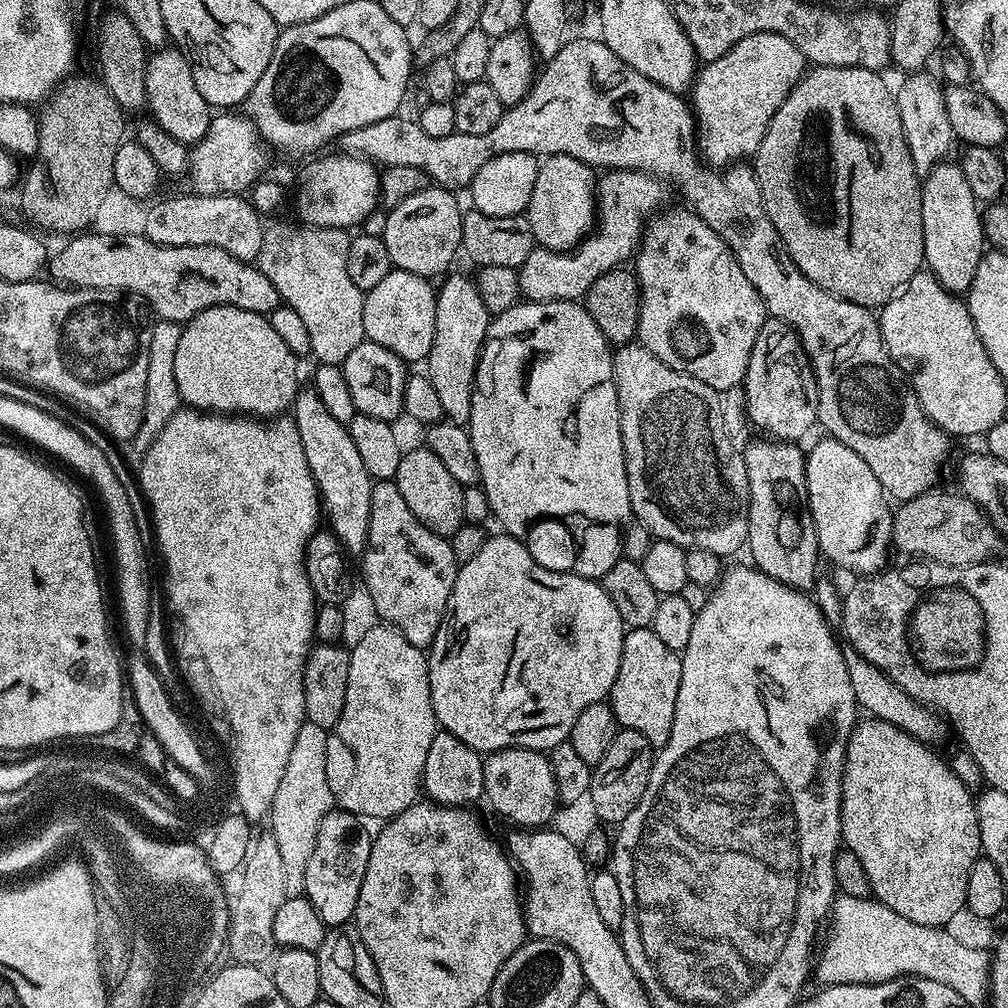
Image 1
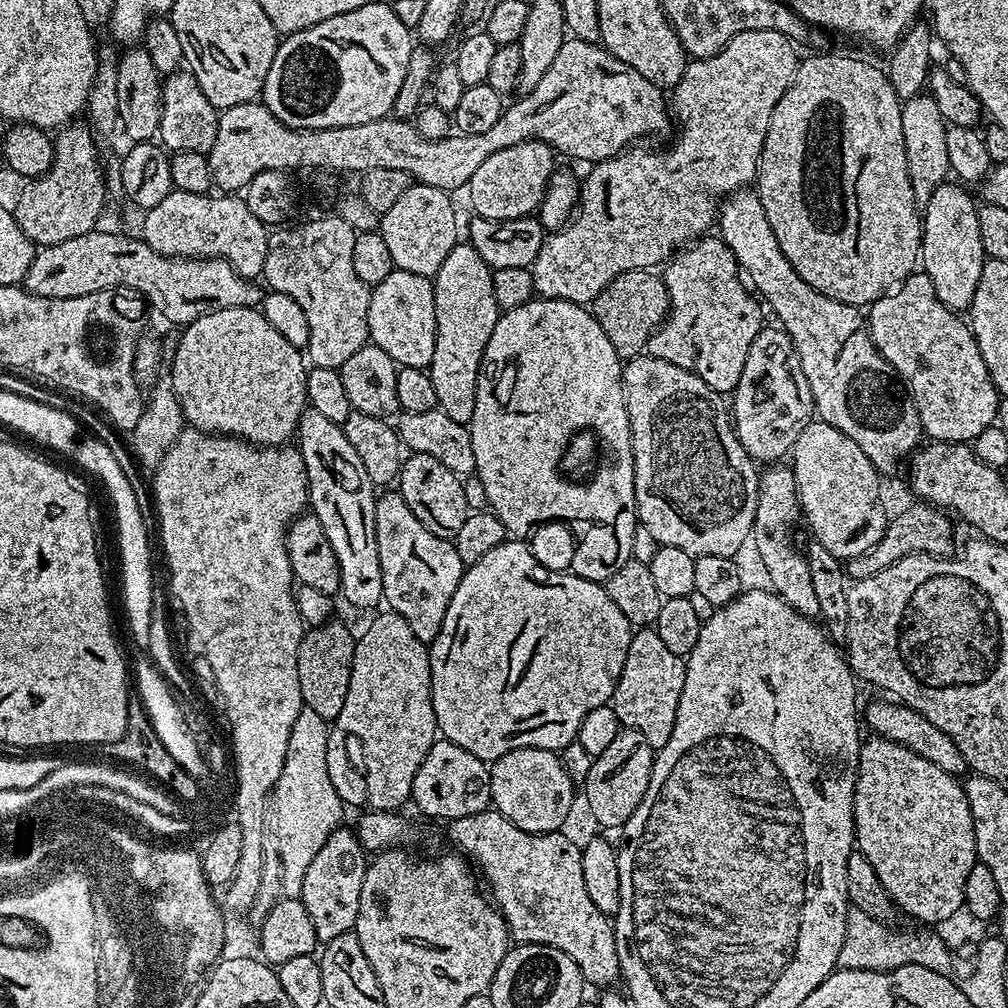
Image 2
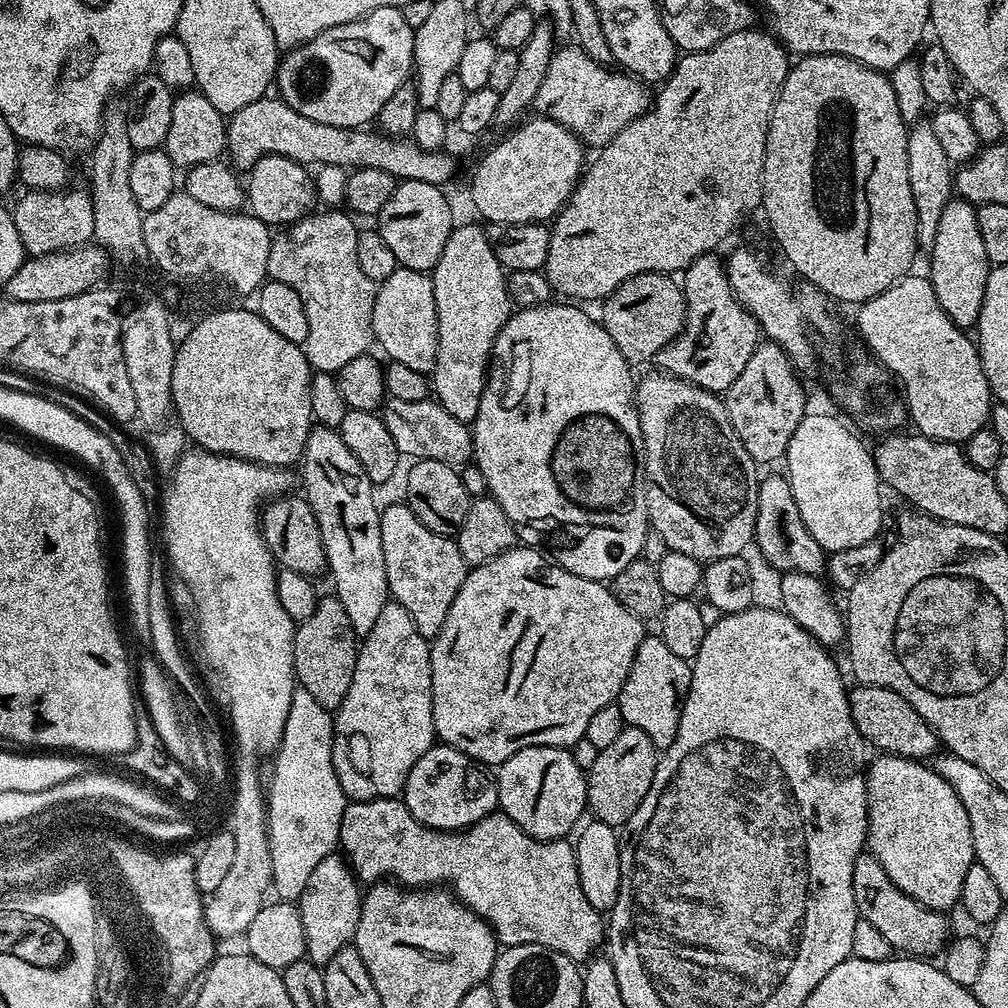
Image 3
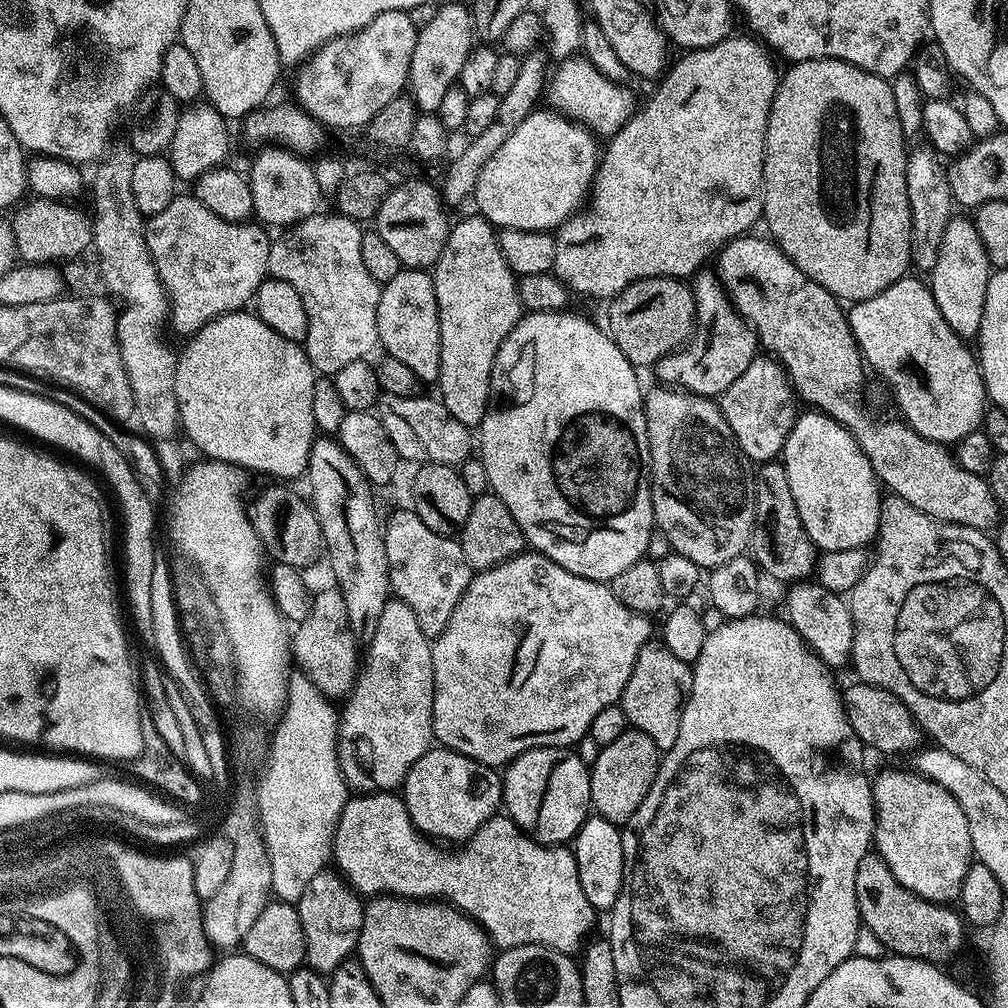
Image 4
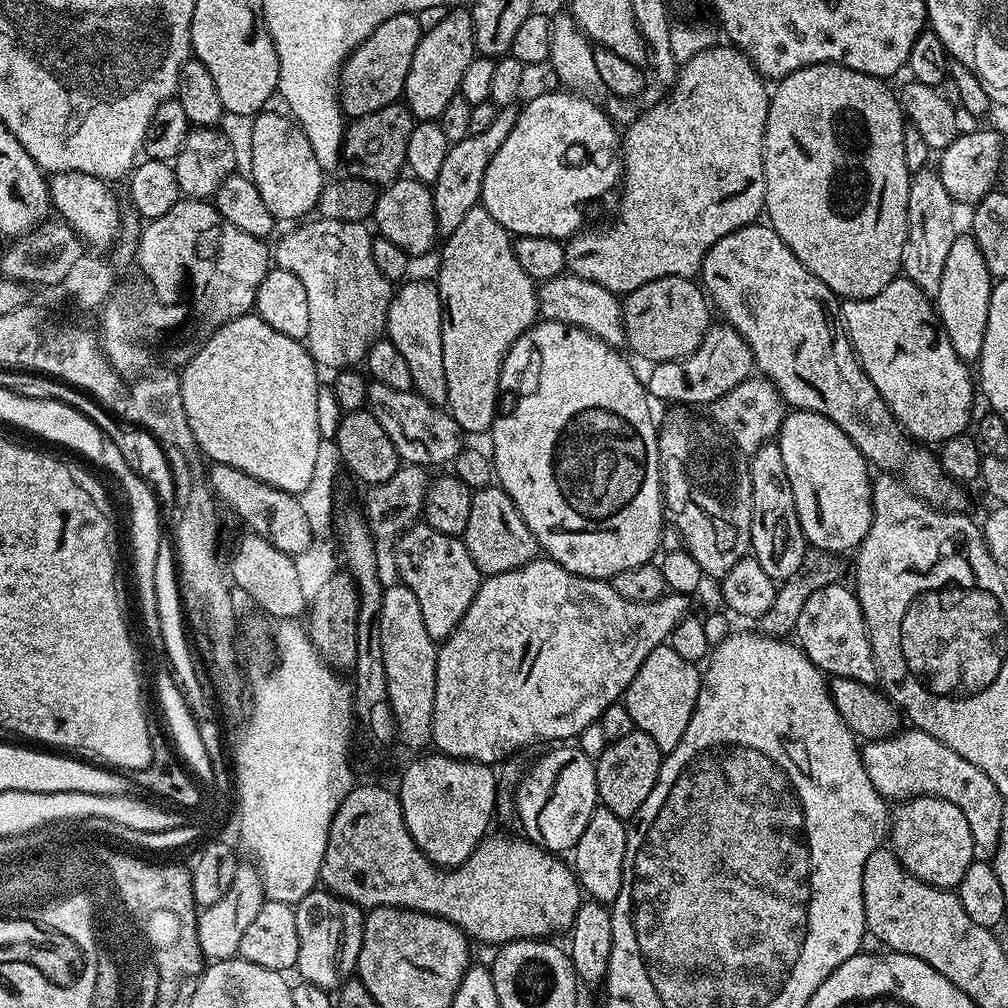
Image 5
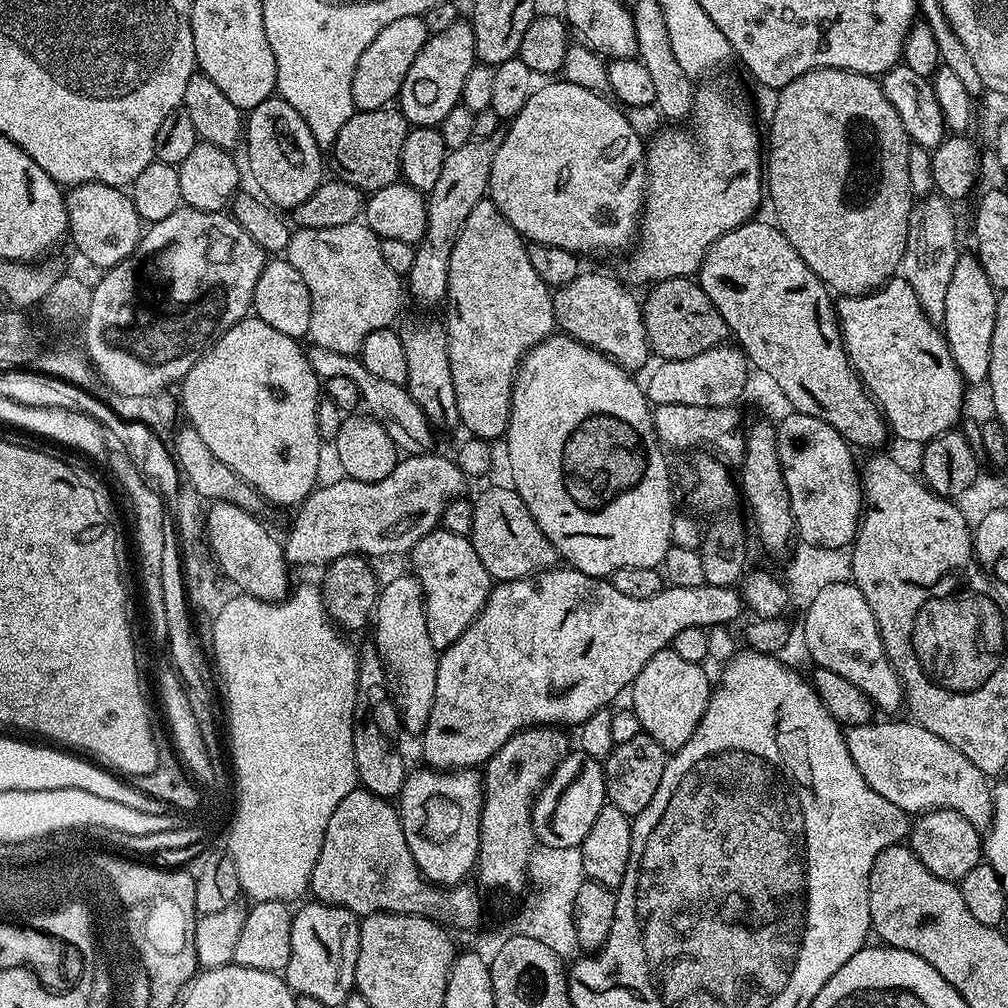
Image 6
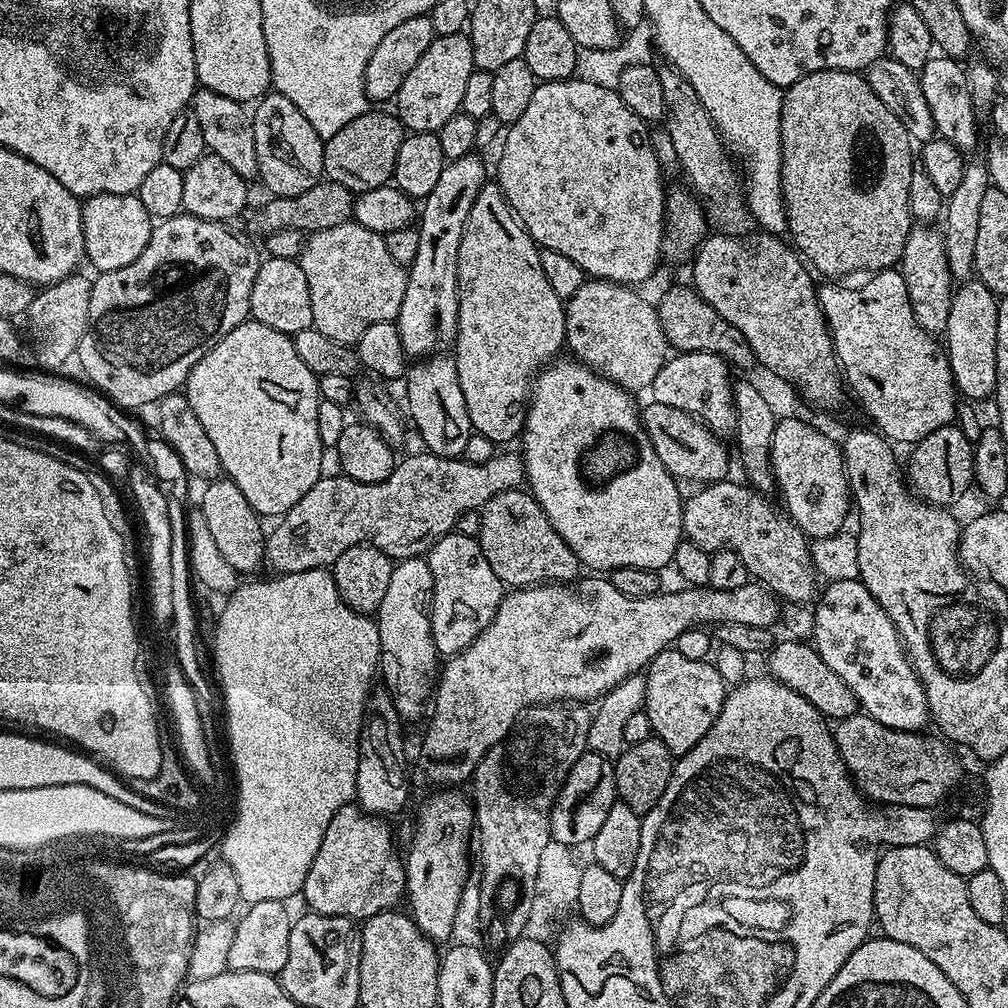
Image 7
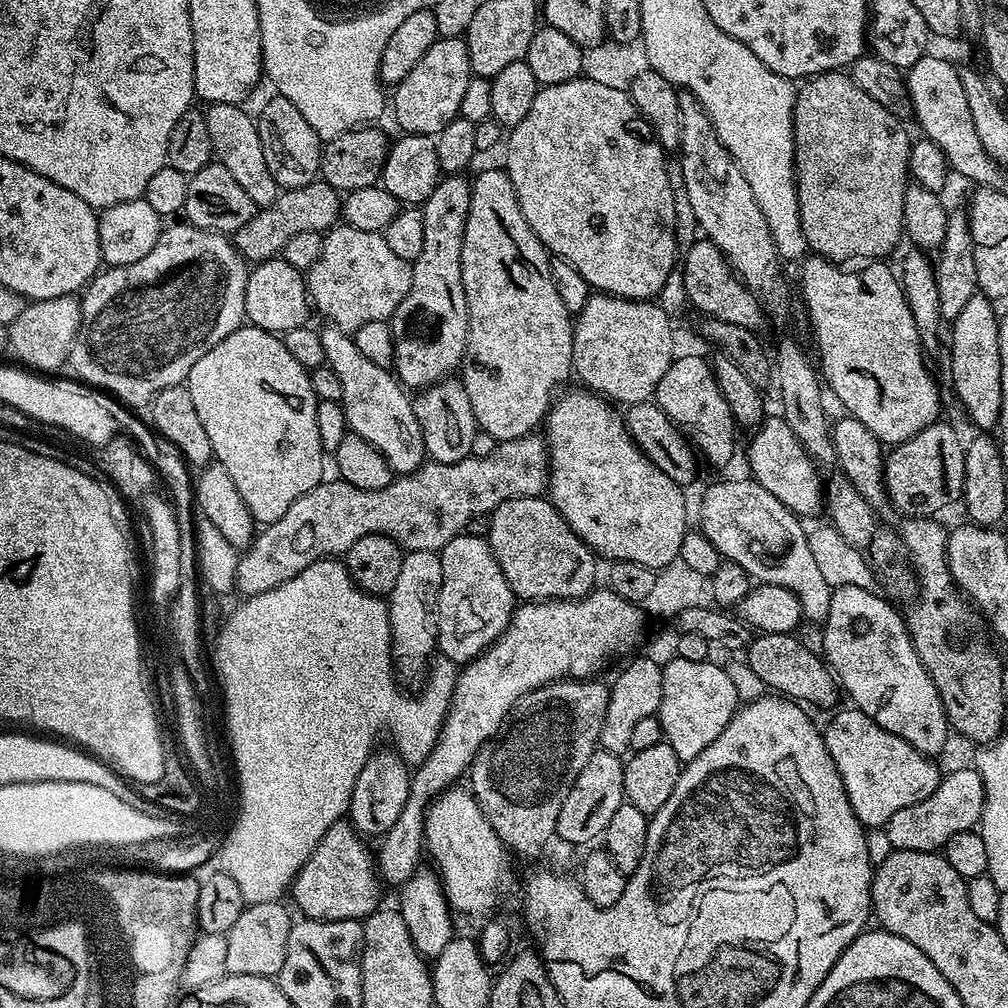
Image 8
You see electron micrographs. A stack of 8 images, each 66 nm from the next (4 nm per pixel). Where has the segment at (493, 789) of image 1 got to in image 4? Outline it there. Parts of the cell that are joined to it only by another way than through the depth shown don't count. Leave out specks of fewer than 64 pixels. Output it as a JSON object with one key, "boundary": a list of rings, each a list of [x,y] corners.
{"boundary":[[[531,748],[521,756],[514,757],[503,769],[503,811],[523,830],[524,835],[532,840],[553,846],[567,845],[590,815],[592,808],[591,777],[589,765],[584,764],[580,755],[572,748]]]}

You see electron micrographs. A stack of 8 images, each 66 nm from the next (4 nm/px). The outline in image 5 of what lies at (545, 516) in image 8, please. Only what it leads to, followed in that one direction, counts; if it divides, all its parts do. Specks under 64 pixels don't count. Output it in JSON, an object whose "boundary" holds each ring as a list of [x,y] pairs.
{"boundary":[[[499,486],[478,488],[473,491],[470,502],[470,518],[466,521],[466,530],[462,537],[470,558],[474,558],[474,566],[478,566],[481,577],[494,574],[506,574],[510,570],[518,570],[530,561],[537,559],[541,551],[535,534],[522,522],[522,514],[518,514],[518,506]]]}

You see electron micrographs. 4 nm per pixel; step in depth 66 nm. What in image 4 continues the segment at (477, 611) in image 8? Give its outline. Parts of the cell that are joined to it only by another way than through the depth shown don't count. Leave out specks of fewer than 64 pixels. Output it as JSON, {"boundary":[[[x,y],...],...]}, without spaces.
{"boundary":[[[415,510],[407,511],[394,513],[382,528],[388,583],[395,599],[406,602],[406,606],[414,610],[414,618],[418,618],[422,634],[435,638],[446,630],[446,622],[450,622],[454,606],[458,606],[466,586],[470,586],[474,569],[466,562],[459,539],[430,530]]]}

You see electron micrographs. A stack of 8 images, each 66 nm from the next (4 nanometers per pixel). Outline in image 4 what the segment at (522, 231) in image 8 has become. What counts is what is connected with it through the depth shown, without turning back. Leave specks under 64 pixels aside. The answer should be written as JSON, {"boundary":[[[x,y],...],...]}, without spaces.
{"boundary":[[[471,214],[448,229],[446,246],[436,260],[432,281],[434,294],[438,298],[438,318],[440,319],[440,337],[442,338],[442,366],[438,381],[438,399],[440,403],[458,418],[470,430],[482,422],[488,412],[488,395],[494,358],[502,342],[514,330],[522,315],[520,286],[515,272],[510,270],[506,258],[502,258],[500,238],[497,229],[479,214]]]}

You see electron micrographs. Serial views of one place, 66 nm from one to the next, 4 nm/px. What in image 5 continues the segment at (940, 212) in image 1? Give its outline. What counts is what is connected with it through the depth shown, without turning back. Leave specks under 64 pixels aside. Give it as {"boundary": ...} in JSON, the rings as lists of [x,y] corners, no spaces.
{"boundary":[[[957,234],[943,267],[941,286],[934,295],[934,307],[950,338],[950,346],[954,346],[954,354],[966,362],[979,361],[982,354],[993,283],[994,277],[986,266],[986,258],[982,258],[982,250],[978,250],[976,239],[971,234]]]}

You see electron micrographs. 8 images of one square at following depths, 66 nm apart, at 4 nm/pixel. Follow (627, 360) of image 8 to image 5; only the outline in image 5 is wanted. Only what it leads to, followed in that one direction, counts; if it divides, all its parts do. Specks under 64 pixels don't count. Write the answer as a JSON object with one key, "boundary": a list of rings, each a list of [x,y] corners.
{"boundary":[[[565,274],[539,281],[536,297],[540,307],[540,316],[543,319],[581,328],[591,336],[597,336],[602,342],[613,346],[625,343],[622,300],[617,293],[606,290],[606,286],[598,286],[586,278]]]}

